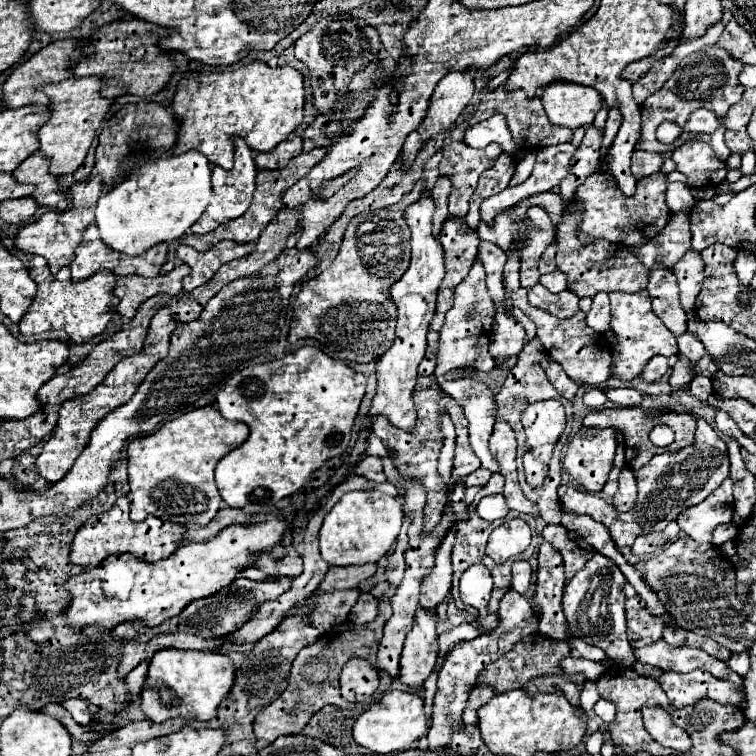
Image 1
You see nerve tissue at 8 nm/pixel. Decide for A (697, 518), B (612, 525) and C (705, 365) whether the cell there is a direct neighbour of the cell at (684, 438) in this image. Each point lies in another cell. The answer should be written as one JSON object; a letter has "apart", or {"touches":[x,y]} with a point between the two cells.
{"A":"apart","B":{"touches":[693,437]},"C":"apart"}

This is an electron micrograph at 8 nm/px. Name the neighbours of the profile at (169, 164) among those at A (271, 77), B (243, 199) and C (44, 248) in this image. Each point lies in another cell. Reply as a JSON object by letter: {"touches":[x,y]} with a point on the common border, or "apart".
{"A":{"touches":[195,150]},"B":{"touches":[210,200]},"C":{"touches":[96,205]}}

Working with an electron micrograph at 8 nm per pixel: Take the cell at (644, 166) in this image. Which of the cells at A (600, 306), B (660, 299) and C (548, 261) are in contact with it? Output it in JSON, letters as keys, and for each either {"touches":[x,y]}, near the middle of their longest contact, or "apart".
{"A":"apart","B":"apart","C":"apart"}

